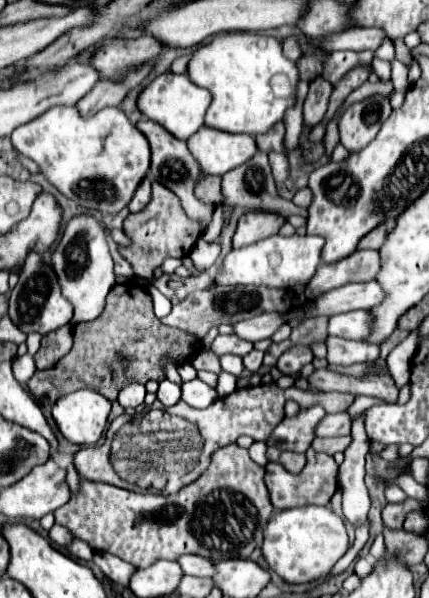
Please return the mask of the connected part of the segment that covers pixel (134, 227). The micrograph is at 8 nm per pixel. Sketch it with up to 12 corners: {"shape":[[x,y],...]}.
{"shape":[[153,181],[151,201],[125,219],[137,277],[185,257],[199,225]]}

